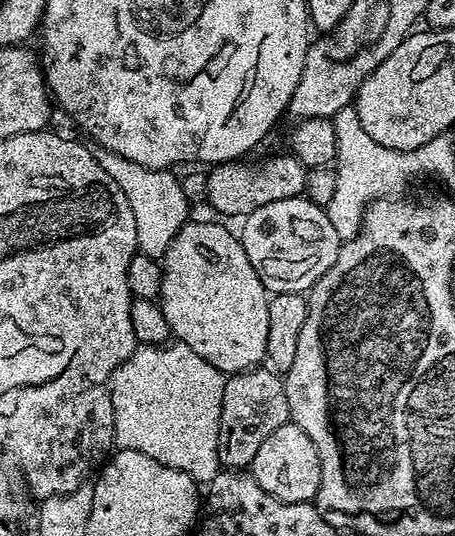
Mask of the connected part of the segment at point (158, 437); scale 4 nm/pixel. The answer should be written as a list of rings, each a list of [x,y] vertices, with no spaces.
[[[181,341],[158,346],[136,345],[135,351],[111,375],[109,383],[115,417],[115,446],[141,452],[169,468],[177,468],[197,484],[212,482],[221,473],[217,436],[226,383],[227,378],[221,371],[213,368],[209,360],[201,360],[193,348]]]

